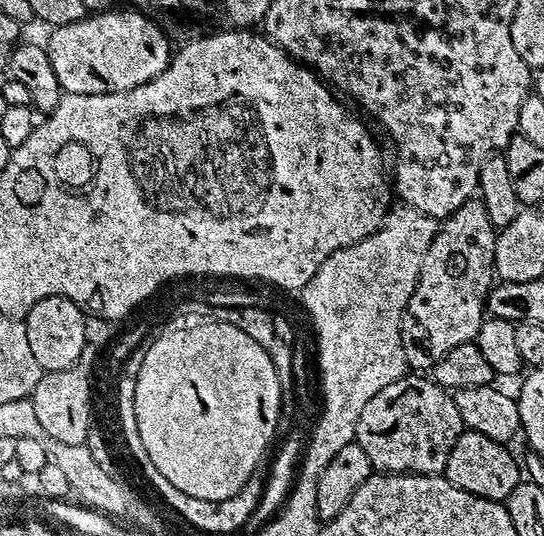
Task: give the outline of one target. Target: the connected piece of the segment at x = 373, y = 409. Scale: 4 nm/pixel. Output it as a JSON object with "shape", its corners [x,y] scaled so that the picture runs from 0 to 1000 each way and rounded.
{"shape":[[[750,700],[741,707],[711,718],[665,767],[654,799],[653,828],[673,841],[686,877],[699,886],[763,886],[767,890],[798,890],[814,884],[820,856],[835,826],[842,826],[847,808],[855,806],[849,774],[838,757],[836,739],[825,728],[803,718],[800,709],[787,711],[779,700]]]}

